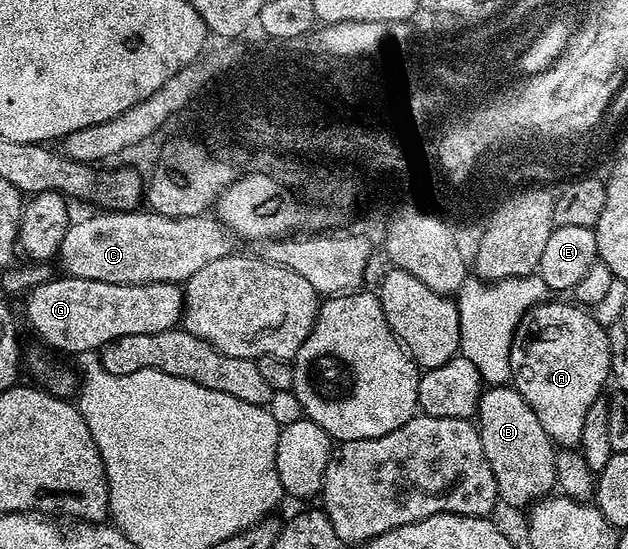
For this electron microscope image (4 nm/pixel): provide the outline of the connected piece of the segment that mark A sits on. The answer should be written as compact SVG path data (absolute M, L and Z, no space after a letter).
M545 301L531 307L523 317L520 318L520 325L516 328L516 335L512 338L512 352L510 353L510 369L512 370L511 386L516 388L518 394L524 398L526 405L530 405L530 409L534 409L534 417L538 417L538 425L542 425L542 429L546 429L548 436L552 438L553 444L559 445L564 449L572 449L579 444L582 437L582 424L586 421L586 409L590 409L590 405L594 405L594 401L601 398L604 382L609 382L612 374L612 350L610 349L610 341L608 340L608 332L602 326L598 325L595 314L591 310L585 309L575 302L568 303L551 303Z

